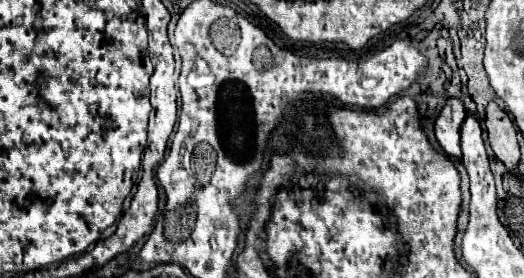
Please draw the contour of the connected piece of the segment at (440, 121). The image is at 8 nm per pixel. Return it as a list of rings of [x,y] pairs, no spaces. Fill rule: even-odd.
[[[450,97],[446,99],[434,123],[434,133],[440,147],[452,157],[460,157],[460,121],[464,121],[464,113],[466,107],[462,99]]]

